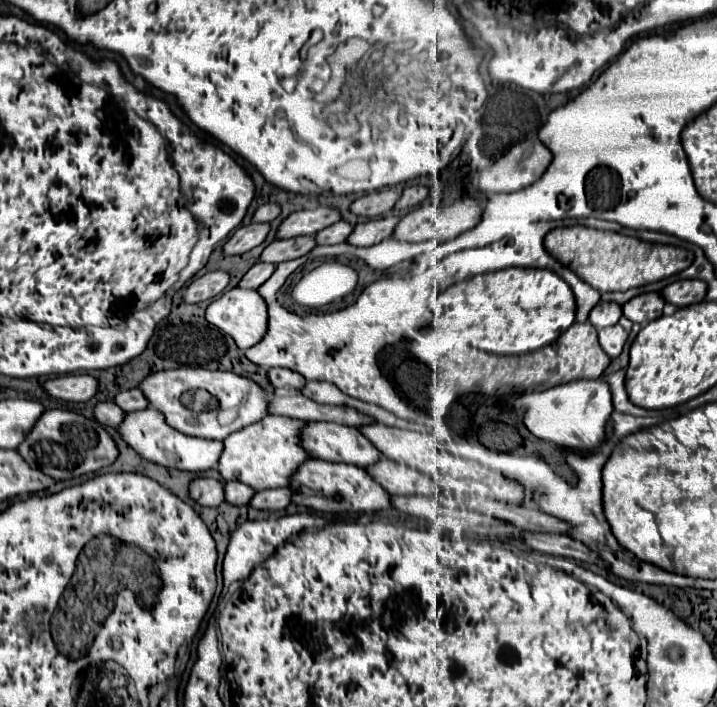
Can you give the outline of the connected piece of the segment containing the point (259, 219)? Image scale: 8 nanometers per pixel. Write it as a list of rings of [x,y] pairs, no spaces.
[[[266,203],[262,205],[256,213],[254,213],[254,223],[270,223],[272,219],[276,219],[280,215],[280,207],[276,203]]]

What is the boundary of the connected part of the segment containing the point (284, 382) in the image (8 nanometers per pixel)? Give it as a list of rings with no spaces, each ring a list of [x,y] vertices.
[[[276,367],[276,369],[268,369],[266,371],[266,377],[270,381],[270,385],[274,389],[284,389],[284,387],[292,387],[292,389],[302,389],[306,385],[306,379],[296,373],[296,371],[290,371],[290,369],[282,369],[282,367]]]

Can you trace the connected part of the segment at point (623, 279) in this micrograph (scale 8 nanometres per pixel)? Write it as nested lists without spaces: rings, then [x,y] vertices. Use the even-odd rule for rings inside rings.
[[[582,225],[574,227],[560,227],[550,231],[544,237],[546,251],[572,269],[584,283],[592,285],[600,293],[604,291],[628,291],[632,287],[642,287],[646,283],[676,275],[684,271],[692,261],[694,255],[686,249],[672,247],[672,245],[654,245],[634,237],[626,237],[612,231],[598,231]]]

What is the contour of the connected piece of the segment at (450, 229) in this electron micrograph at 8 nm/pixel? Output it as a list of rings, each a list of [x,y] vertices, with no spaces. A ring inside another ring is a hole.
[[[464,197],[464,199],[458,199],[456,203],[452,205],[422,205],[422,207],[416,207],[412,211],[408,211],[396,225],[392,237],[394,239],[400,239],[400,241],[408,241],[408,243],[418,243],[418,241],[428,241],[428,239],[436,239],[436,241],[448,241],[448,239],[454,239],[458,237],[460,233],[472,229],[478,225],[480,221],[480,205],[476,199],[470,199],[470,197]]]

